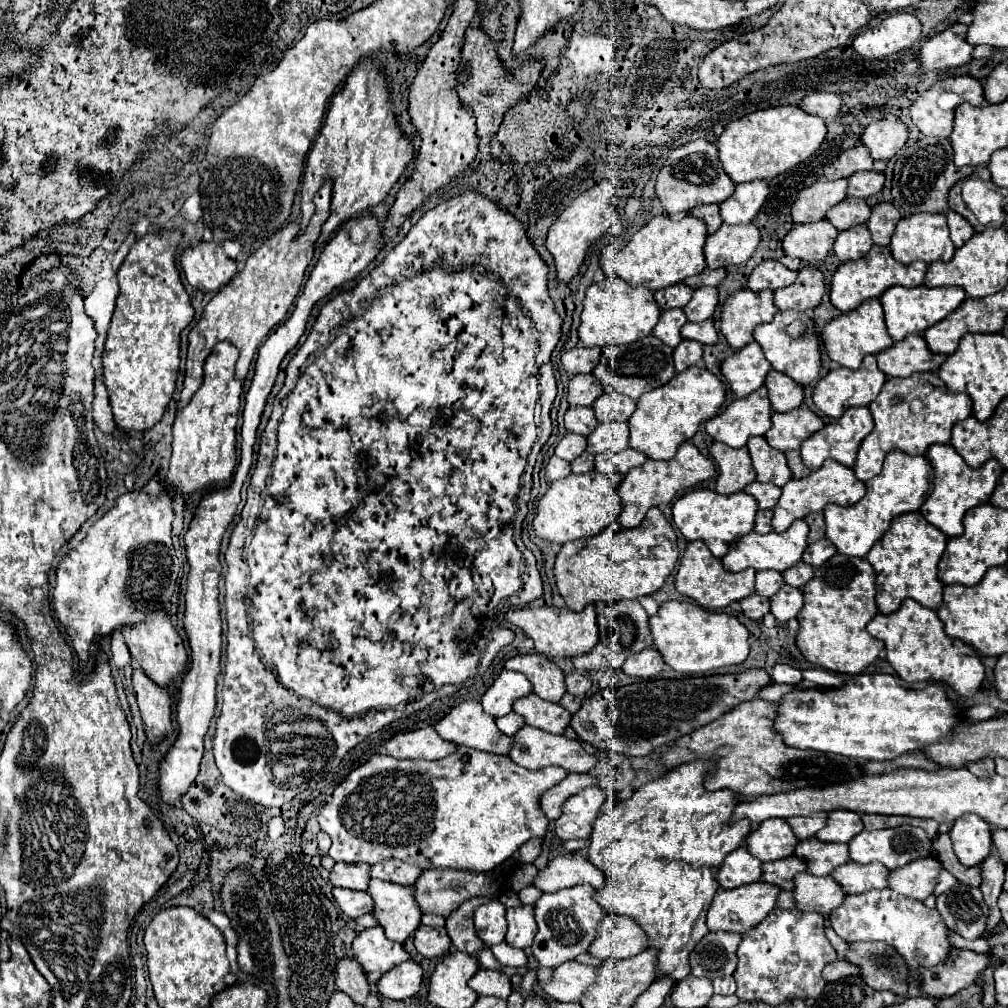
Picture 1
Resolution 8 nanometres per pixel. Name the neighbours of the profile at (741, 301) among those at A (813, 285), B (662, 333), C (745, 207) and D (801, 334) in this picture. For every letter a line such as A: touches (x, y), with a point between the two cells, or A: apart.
A: touches (773, 302)
B: apart
C: apart
D: touches (762, 323)

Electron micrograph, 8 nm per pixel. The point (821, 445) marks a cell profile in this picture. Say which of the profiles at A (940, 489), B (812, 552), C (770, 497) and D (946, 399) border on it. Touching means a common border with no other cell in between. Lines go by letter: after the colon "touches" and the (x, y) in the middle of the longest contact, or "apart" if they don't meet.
A: apart
B: apart
C: apart
D: touches (866, 435)

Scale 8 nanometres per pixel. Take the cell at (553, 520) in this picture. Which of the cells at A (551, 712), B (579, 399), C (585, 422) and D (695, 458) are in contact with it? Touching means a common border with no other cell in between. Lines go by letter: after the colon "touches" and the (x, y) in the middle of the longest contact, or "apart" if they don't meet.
A: apart
B: apart
C: apart
D: touches (620, 498)

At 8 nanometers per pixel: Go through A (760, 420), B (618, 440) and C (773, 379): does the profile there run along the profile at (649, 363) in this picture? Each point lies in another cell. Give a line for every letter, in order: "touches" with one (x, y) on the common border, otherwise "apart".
A: apart
B: apart
C: apart

